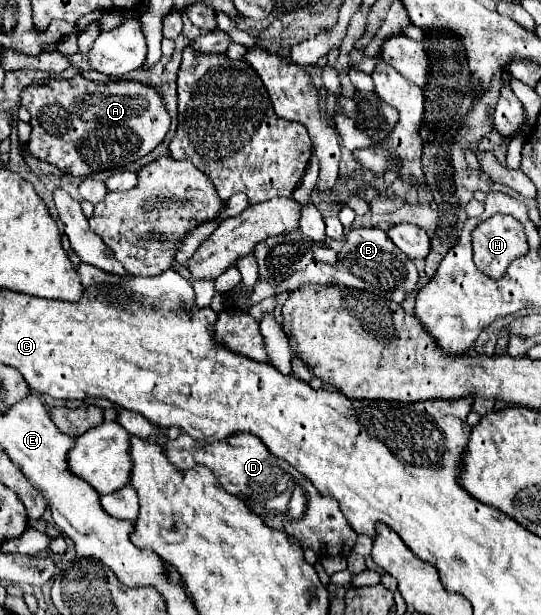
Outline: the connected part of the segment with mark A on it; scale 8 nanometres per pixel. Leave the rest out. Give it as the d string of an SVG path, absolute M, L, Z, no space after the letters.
M83 76L71 80L51 80L47 86L29 86L21 92L23 106L31 112L31 140L29 152L35 158L47 160L59 170L73 176L87 176L101 170L117 170L131 162L137 162L149 154L165 138L171 118L167 114L163 96L141 82L119 82L119 84L97 84Z

